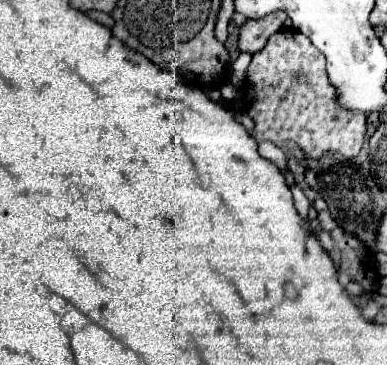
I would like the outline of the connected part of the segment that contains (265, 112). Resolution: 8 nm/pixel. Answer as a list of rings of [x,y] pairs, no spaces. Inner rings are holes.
[[[285,28],[275,32],[267,46],[253,54],[245,84],[249,84],[255,94],[249,106],[245,106],[245,112],[255,124],[253,138],[257,142],[269,140],[279,144],[283,140],[293,140],[309,158],[319,158],[325,152],[339,152],[345,158],[359,154],[367,132],[367,114],[357,114],[357,110],[345,110],[343,106],[337,106],[337,90],[333,90],[333,84],[325,76],[325,56],[309,42],[307,36]]]

